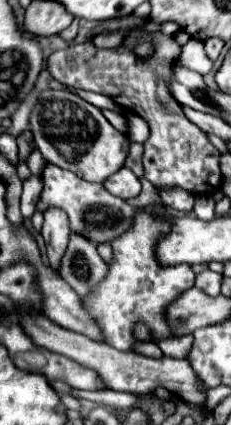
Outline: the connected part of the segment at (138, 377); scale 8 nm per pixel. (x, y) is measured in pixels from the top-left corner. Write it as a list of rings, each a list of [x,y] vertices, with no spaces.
[[[19,308],[19,312],[23,316],[23,320],[21,320],[23,328],[27,330],[27,334],[33,338],[33,342],[37,346],[43,346],[51,352],[63,354],[63,356],[95,370],[107,382],[107,386],[113,390],[147,394],[147,392],[153,392],[155,388],[165,388],[171,394],[179,396],[183,402],[189,402],[195,406],[201,406],[205,400],[205,392],[199,386],[199,378],[195,378],[195,372],[185,358],[169,358],[169,356],[147,358],[147,356],[141,356],[135,352],[119,352],[119,350],[111,348],[109,344],[101,344],[101,342],[95,342],[83,334],[61,328],[59,324],[51,322],[45,316],[27,316],[27,312],[23,308]]]

